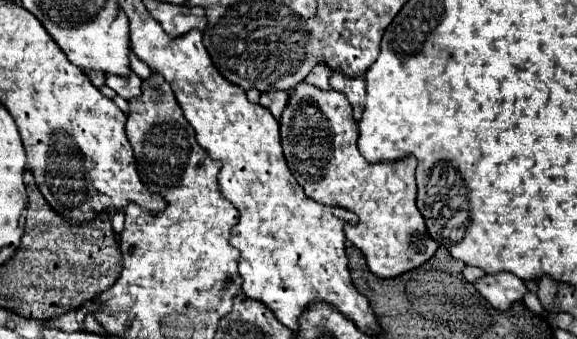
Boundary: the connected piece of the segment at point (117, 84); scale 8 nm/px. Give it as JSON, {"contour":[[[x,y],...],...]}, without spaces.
{"contour":[[[133,73],[129,79],[121,79],[117,75],[107,75],[107,85],[123,99],[135,99],[141,95],[141,79]]]}

